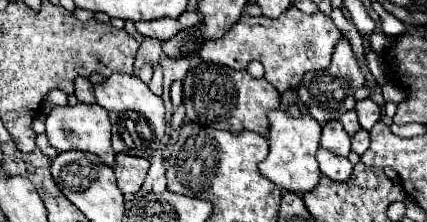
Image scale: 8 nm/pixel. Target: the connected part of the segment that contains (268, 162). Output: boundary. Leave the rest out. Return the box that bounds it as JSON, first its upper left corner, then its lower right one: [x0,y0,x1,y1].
[258,110,322,194]

